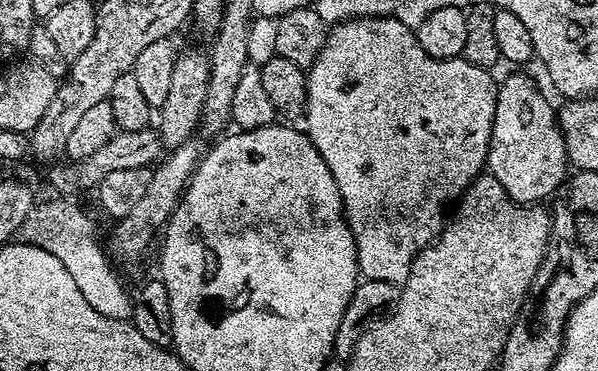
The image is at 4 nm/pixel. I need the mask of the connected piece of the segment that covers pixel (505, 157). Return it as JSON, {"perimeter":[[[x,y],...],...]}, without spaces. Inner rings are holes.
{"perimeter":[[[515,71],[512,77],[498,82],[497,107],[493,119],[491,142],[487,148],[486,168],[495,176],[497,183],[507,192],[508,197],[520,201],[522,205],[533,205],[546,202],[546,197],[560,192],[561,186],[569,176],[569,162],[563,132],[559,129],[559,119],[556,106],[547,102],[547,97],[535,86],[531,77],[526,77],[526,72]]]}

